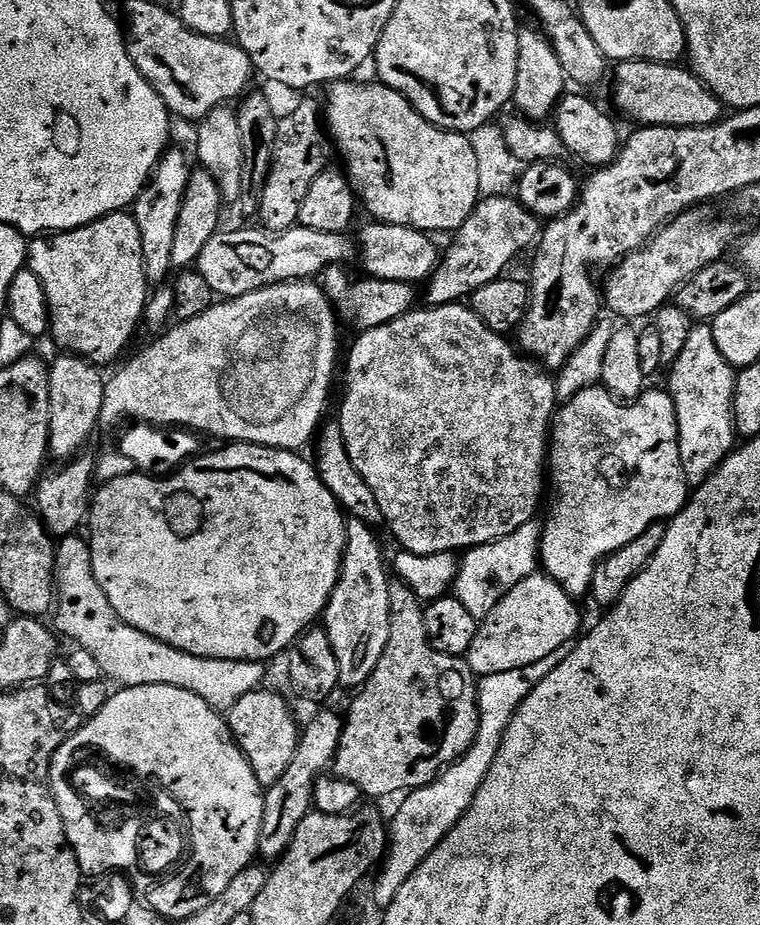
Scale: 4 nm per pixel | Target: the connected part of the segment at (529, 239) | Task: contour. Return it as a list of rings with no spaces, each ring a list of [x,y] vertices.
[[[508,196],[490,197],[481,199],[476,208],[470,214],[470,218],[466,218],[466,222],[454,234],[452,245],[443,253],[442,259],[427,281],[428,300],[427,303],[432,306],[441,304],[454,304],[463,301],[465,298],[471,297],[473,292],[477,292],[482,286],[486,286],[490,282],[501,279],[505,275],[504,267],[515,258],[519,252],[524,252],[528,247],[535,245],[538,240],[538,228],[536,232],[536,224],[538,218],[532,212],[524,209],[519,199],[509,198]]]

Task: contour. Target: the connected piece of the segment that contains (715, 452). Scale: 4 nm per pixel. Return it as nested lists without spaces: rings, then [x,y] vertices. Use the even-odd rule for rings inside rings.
[[[700,322],[693,327],[690,338],[686,338],[686,346],[682,346],[678,358],[671,361],[670,367],[672,367],[672,377],[669,378],[667,387],[676,407],[680,461],[684,464],[685,473],[693,481],[703,482],[734,451],[734,445],[738,440],[736,426],[732,423],[732,395],[736,389],[737,373],[732,365],[726,362],[726,358],[722,358],[718,346],[714,346],[712,325],[708,322]]]

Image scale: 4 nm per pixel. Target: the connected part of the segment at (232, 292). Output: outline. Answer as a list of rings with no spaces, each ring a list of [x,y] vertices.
[[[299,226],[279,234],[260,228],[248,229],[217,233],[197,260],[197,272],[208,282],[215,295],[223,299],[236,299],[280,282],[316,278],[322,270],[346,259],[352,250],[349,237],[343,233],[326,234]]]

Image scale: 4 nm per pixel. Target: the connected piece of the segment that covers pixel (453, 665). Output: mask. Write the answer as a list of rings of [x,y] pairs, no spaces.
[[[392,582],[389,583],[388,589],[390,590],[390,638],[386,642],[386,650],[382,654],[382,658],[378,662],[378,666],[374,670],[374,674],[371,678],[368,679],[367,682],[355,693],[356,701],[353,702],[352,705],[348,708],[348,716],[346,712],[346,719],[342,724],[342,731],[340,733],[340,745],[338,746],[338,750],[336,751],[336,758],[334,761],[334,772],[335,775],[341,776],[343,780],[349,780],[350,782],[354,782],[354,786],[358,786],[361,790],[361,793],[365,797],[368,796],[392,796],[395,792],[400,792],[399,794],[407,793],[409,790],[413,788],[421,788],[422,786],[426,786],[427,784],[432,784],[436,781],[436,777],[440,775],[441,771],[448,767],[449,764],[456,763],[457,760],[460,759],[461,756],[464,755],[465,752],[468,751],[468,747],[472,745],[474,742],[474,738],[476,737],[476,731],[478,730],[478,726],[480,725],[480,705],[478,703],[478,684],[474,679],[474,675],[472,669],[470,669],[461,657],[458,656],[447,656],[446,654],[442,654],[437,648],[432,647],[432,643],[428,640],[428,635],[426,635],[426,626],[424,625],[424,608],[422,607],[421,601],[417,600],[415,594],[410,591],[408,585],[403,582]]]

